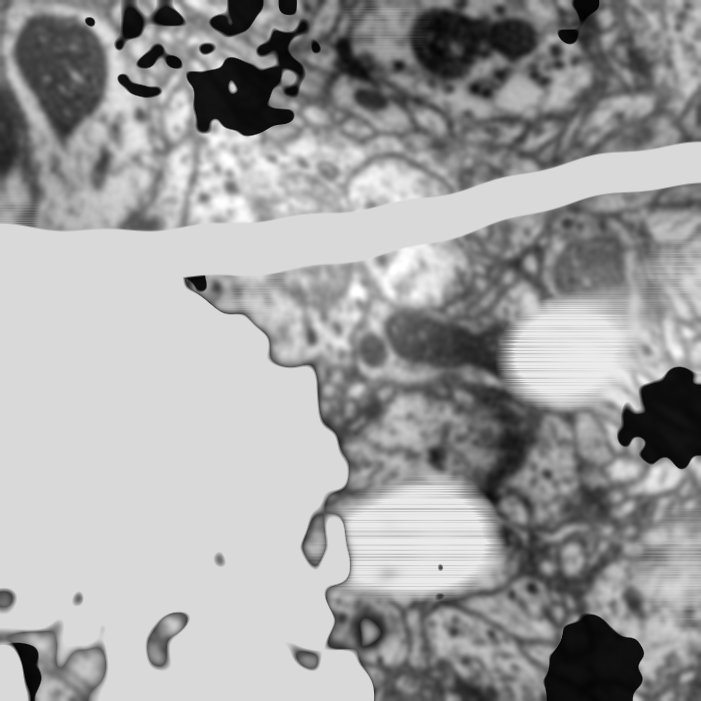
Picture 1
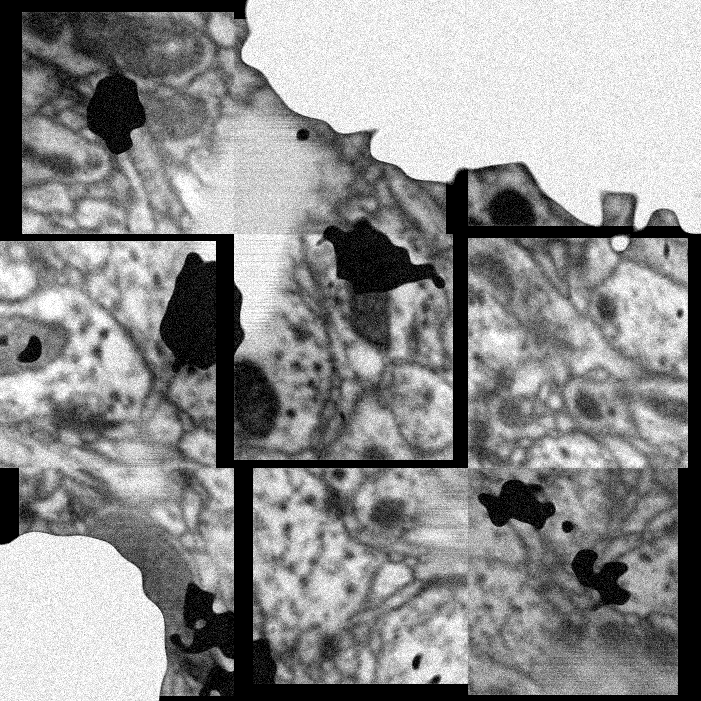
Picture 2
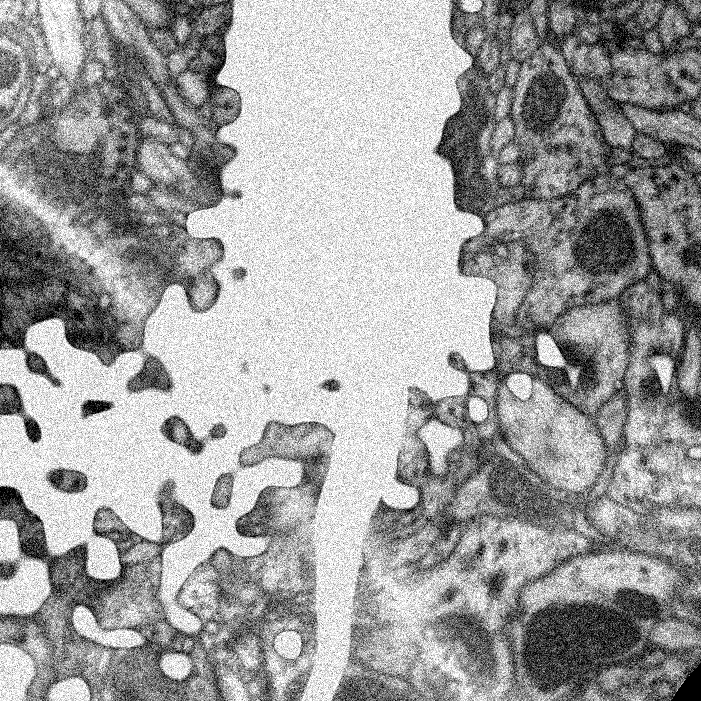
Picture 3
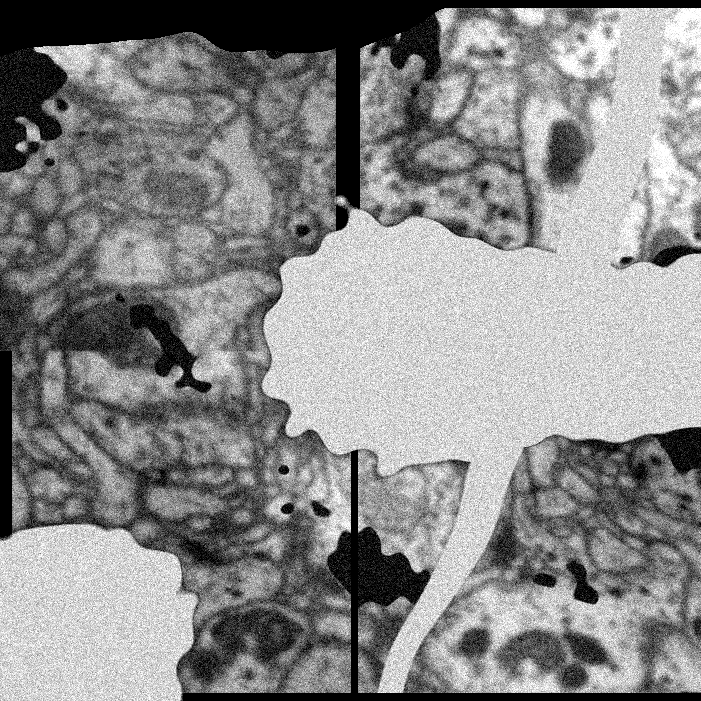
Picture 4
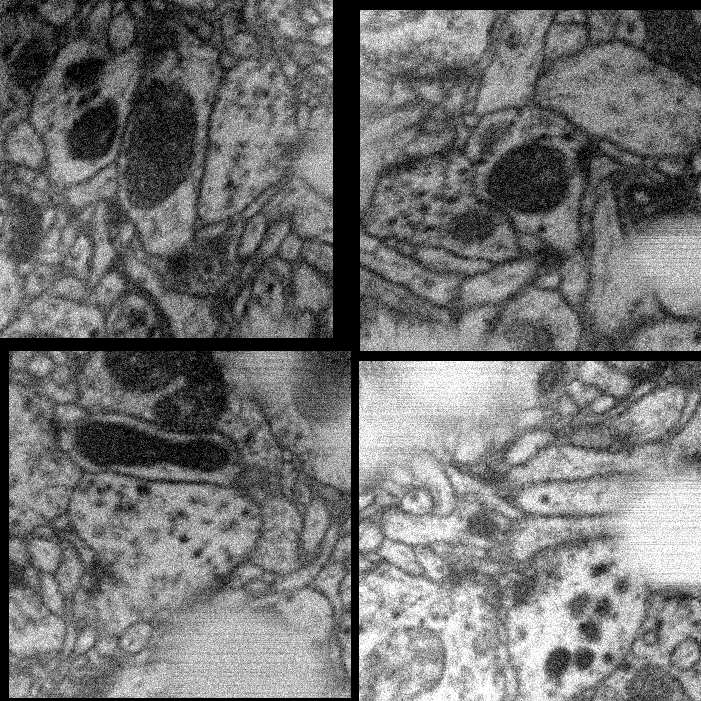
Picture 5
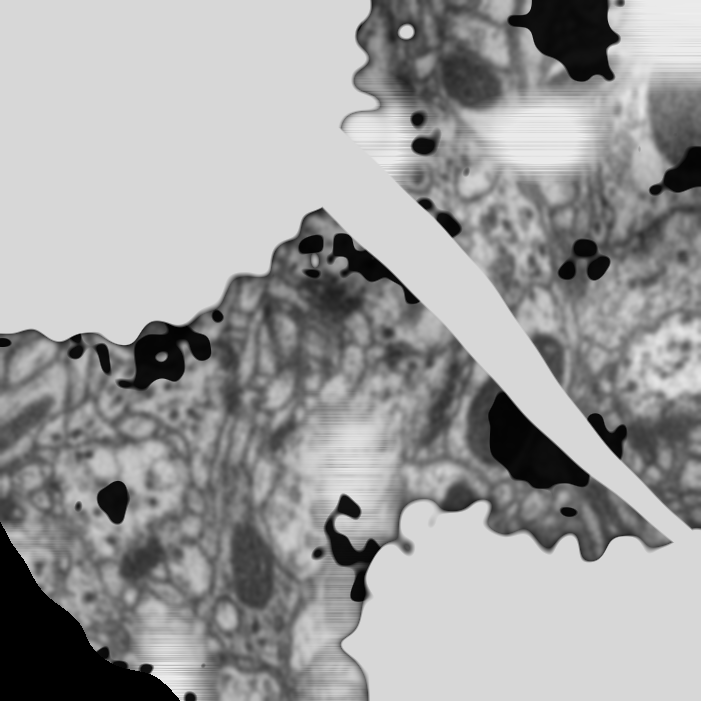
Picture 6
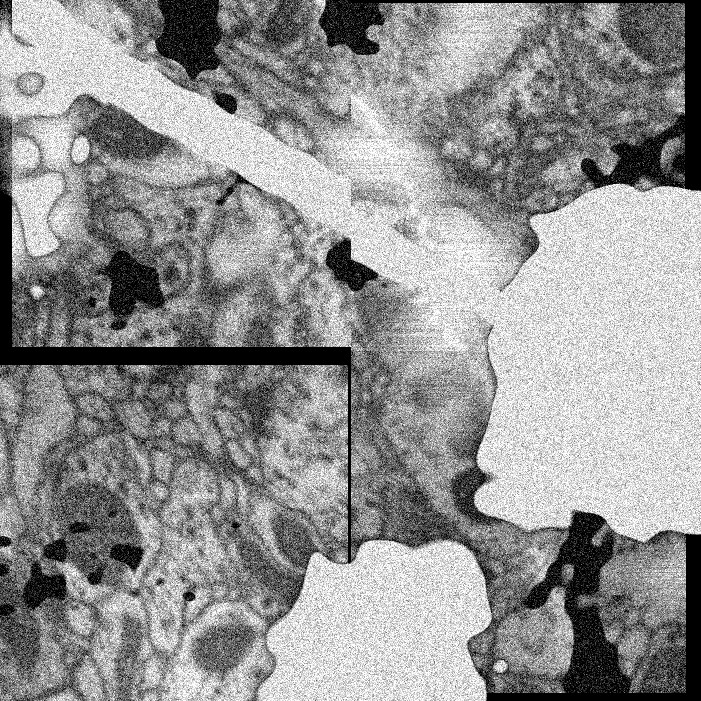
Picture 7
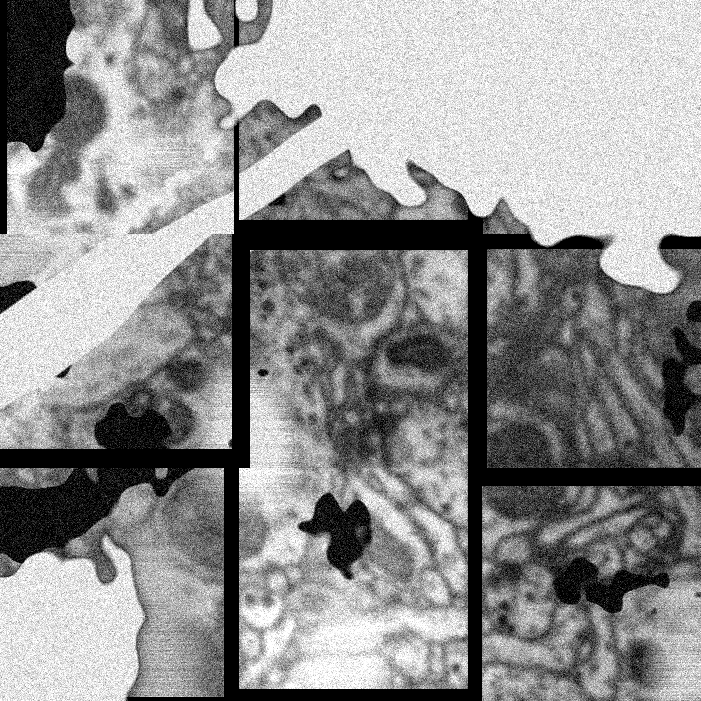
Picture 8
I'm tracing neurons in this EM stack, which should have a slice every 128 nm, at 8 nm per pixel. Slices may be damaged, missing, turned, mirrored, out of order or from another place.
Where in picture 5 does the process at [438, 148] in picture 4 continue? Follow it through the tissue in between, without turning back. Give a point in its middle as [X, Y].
[69, 579]

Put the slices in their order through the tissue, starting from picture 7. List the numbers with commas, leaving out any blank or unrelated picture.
7, 6, 5, 4, 8, 1, 3, 2

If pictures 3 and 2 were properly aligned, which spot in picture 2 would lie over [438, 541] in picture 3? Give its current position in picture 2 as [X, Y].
[383, 213]

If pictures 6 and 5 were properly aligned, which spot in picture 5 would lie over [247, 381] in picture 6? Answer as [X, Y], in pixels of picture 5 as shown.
[400, 156]

